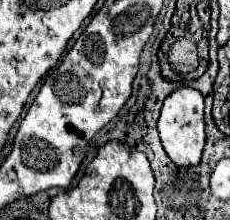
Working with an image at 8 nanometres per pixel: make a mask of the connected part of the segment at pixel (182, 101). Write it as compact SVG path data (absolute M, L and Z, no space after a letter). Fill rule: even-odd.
M179 88L171 92L161 108L159 116L159 134L161 134L161 144L167 152L167 156L177 164L177 166L195 166L201 160L201 152L205 146L205 122L203 122L203 94L195 88Z

